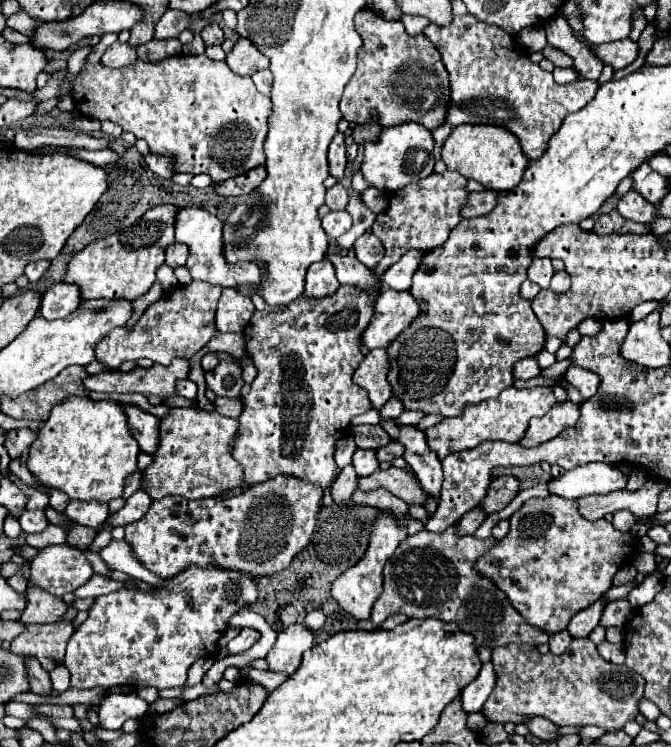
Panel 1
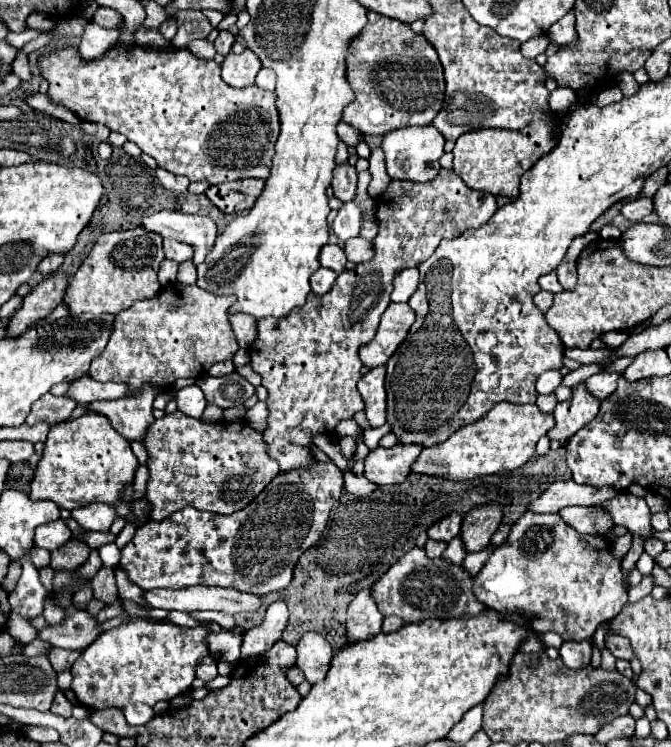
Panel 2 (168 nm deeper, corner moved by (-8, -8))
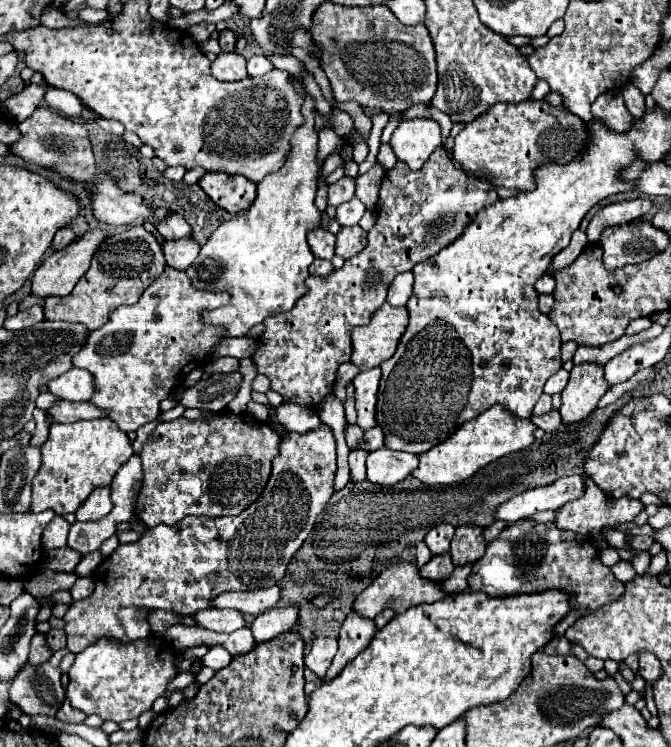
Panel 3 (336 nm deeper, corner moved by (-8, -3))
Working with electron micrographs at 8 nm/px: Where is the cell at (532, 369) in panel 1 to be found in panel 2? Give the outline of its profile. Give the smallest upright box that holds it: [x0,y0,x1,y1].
[536,369,562,395]

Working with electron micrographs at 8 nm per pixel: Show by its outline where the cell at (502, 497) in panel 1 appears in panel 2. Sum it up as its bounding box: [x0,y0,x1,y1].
[462,501,504,551]

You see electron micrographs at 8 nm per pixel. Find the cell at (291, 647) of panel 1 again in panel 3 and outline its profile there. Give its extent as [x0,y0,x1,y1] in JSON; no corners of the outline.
[304,638,338,678]

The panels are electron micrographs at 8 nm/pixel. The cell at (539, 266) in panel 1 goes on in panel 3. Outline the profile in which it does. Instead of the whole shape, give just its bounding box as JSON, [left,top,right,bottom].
[534,274,556,294]

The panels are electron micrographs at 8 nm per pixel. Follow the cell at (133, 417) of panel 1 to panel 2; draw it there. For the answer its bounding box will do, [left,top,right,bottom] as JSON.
[92,385,158,441]

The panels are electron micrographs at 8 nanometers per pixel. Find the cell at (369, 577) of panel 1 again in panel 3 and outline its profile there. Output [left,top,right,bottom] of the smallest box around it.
[322,612,376,682]

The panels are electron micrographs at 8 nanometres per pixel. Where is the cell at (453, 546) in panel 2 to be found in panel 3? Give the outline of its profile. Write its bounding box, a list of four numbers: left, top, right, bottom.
[420,554,454,582]

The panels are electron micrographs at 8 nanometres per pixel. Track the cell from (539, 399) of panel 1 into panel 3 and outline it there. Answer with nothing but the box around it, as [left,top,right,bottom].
[412,406,536,486]

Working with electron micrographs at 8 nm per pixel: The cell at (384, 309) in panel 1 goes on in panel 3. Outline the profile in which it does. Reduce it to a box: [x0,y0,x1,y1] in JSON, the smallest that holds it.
[350,302,408,370]

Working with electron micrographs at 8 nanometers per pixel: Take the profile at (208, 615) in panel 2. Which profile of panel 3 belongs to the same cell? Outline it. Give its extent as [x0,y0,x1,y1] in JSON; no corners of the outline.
[202,646,232,670]

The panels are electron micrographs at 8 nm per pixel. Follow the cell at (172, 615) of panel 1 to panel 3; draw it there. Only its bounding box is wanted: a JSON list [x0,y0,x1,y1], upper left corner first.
[66,638,178,722]

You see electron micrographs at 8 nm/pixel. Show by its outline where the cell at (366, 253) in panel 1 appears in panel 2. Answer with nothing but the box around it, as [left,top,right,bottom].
[344,237,374,263]

